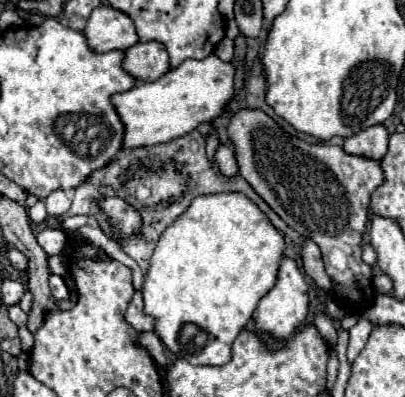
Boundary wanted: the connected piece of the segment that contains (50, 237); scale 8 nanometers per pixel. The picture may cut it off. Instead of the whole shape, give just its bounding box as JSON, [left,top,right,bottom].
[37,230,67,254]

